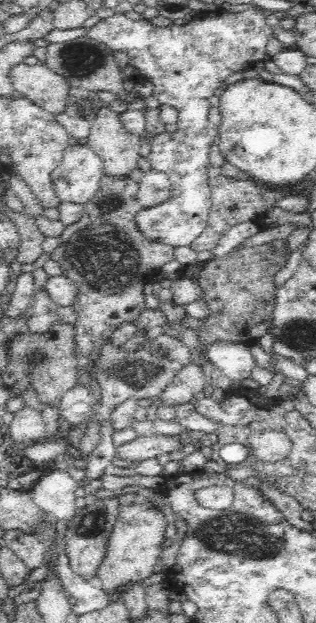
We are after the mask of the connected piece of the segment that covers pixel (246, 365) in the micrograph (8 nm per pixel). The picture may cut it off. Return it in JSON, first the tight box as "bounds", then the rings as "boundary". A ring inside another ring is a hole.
{"bounds":[206,341,257,386],"boundary":[[[217,341],[209,345],[206,356],[235,386],[252,377],[252,370],[257,363],[247,344]]]}

